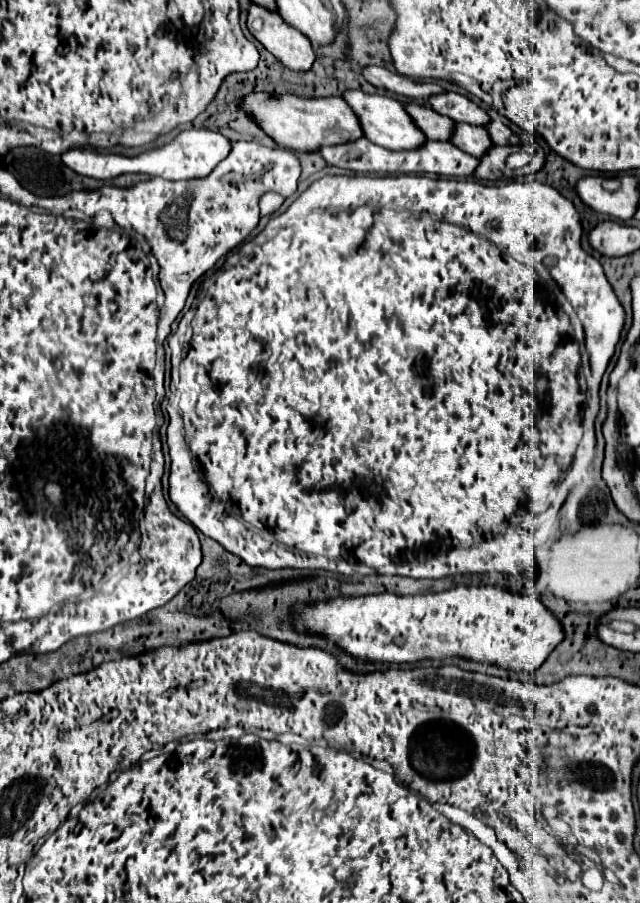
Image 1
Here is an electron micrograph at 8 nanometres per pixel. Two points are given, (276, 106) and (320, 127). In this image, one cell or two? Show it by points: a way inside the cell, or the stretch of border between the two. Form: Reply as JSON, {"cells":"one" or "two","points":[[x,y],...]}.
{"cells":"one","points":[[299,114]]}

